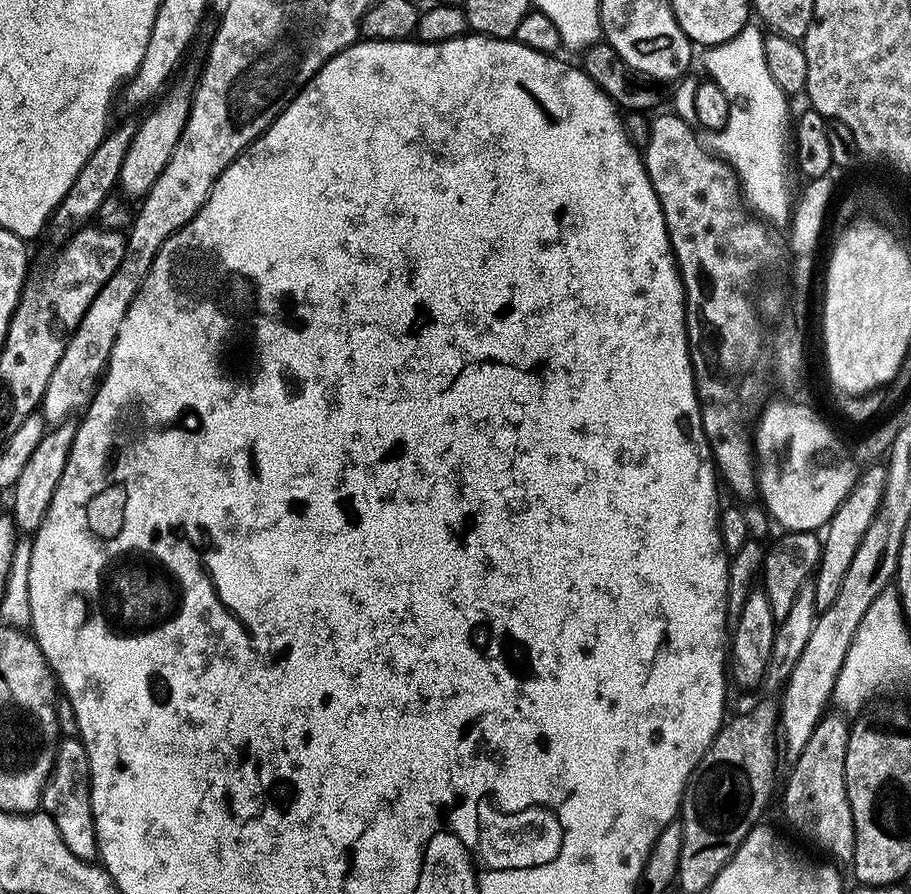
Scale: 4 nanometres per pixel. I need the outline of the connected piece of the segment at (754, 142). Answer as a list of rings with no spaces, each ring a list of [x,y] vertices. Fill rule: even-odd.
[[[755,23],[745,24],[743,30],[734,34],[721,44],[713,44],[707,49],[704,56],[704,68],[707,75],[717,84],[722,86],[722,94],[730,102],[730,118],[726,126],[720,132],[715,133],[716,148],[715,155],[726,163],[736,173],[737,180],[740,181],[740,191],[743,195],[745,205],[759,219],[769,225],[782,226],[789,223],[793,213],[794,202],[788,194],[788,164],[790,168],[790,156],[784,153],[784,147],[790,144],[790,116],[788,120],[789,97],[784,95],[782,90],[778,90],[778,85],[774,83],[774,78],[770,78],[770,70],[766,66],[766,50],[764,49],[765,33],[761,31]]]

